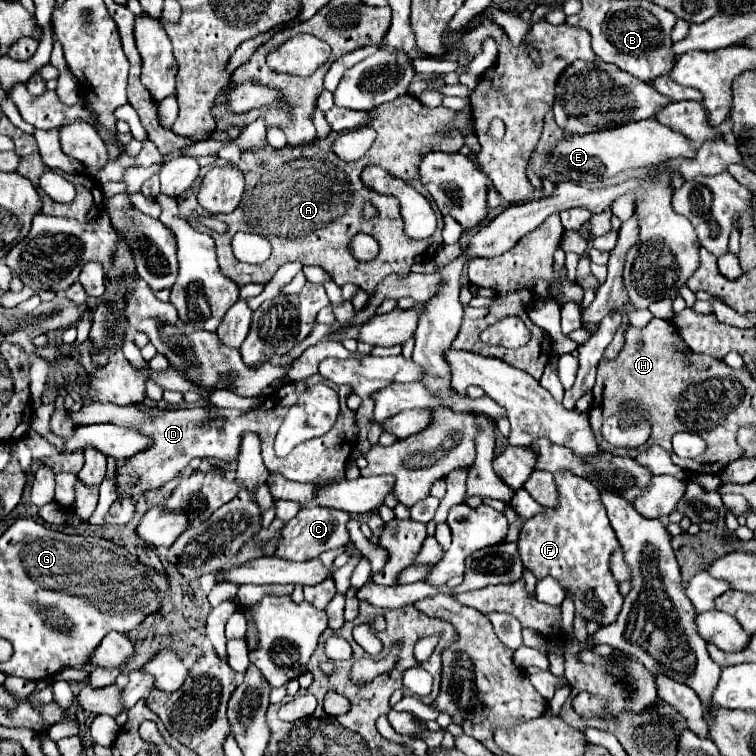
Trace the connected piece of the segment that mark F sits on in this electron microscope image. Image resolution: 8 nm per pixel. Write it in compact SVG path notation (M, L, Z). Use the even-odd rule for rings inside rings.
M560 472L556 474L556 484L558 506L544 508L542 514L524 520L520 526L518 552L524 570L532 572L538 580L546 576L556 578L564 592L572 596L576 614L586 622L594 620L600 622L600 626L608 626L616 622L622 608L622 594L608 568L608 558L620 544L612 526L608 526L608 514L600 502L600 492L590 480Z

